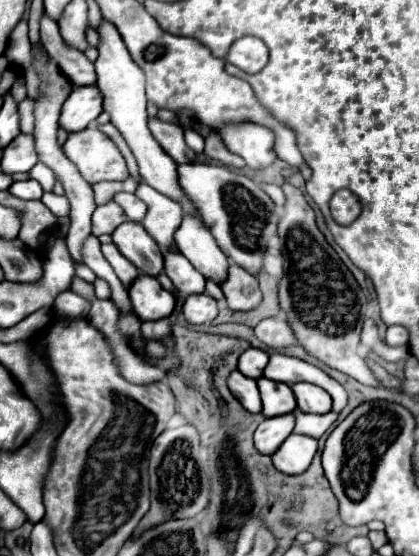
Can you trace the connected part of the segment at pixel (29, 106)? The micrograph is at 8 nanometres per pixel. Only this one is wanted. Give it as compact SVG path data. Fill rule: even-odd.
M26 97L18 107L20 107L20 127L22 127L22 131L32 133L34 131L34 101Z

